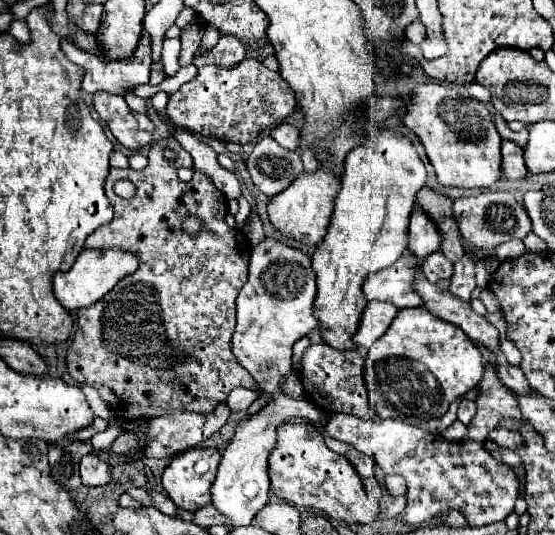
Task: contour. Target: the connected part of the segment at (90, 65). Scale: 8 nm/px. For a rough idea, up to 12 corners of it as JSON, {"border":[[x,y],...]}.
{"border":[[144,33],[130,61],[104,63],[62,39],[66,57],[84,67],[86,93],[124,95],[148,83],[152,49]]}

